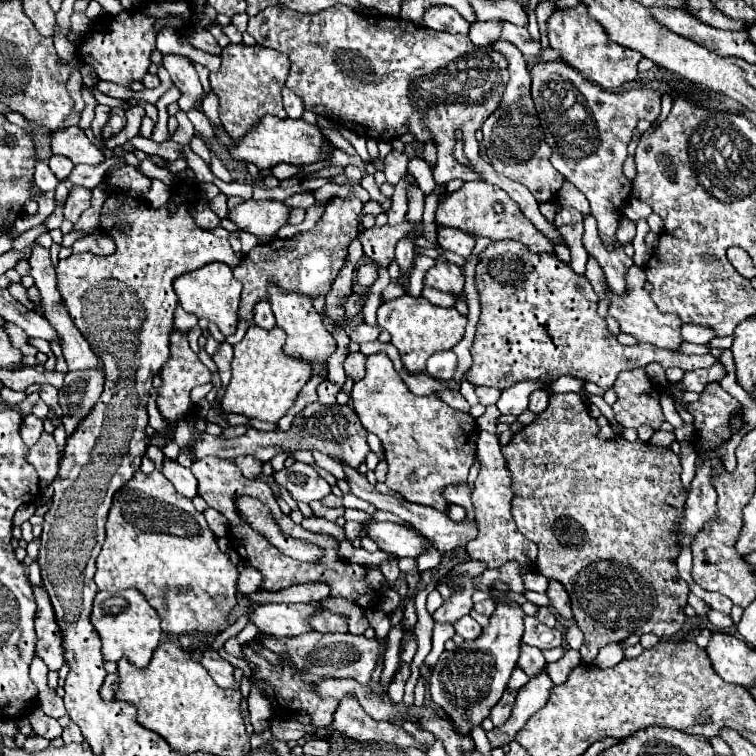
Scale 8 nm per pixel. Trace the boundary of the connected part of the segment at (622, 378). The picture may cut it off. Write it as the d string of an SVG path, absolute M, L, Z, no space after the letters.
M643 367L619 373L615 385L617 401L613 403L615 419L625 428L637 429L639 425L649 425L659 429L665 421L661 411L661 391L653 385Z

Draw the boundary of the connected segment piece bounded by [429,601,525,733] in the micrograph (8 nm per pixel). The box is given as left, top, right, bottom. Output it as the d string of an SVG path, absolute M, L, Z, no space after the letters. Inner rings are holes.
M495 603L497 609L479 639L465 641L453 651L443 651L431 671L429 693L435 705L439 705L451 717L459 733L469 733L473 725L479 725L489 715L491 707L501 699L519 659L525 613L515 603Z

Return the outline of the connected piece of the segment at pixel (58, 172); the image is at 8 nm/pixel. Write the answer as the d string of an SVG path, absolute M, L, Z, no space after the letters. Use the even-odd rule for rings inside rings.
M51 155L51 159L49 159L47 163L49 163L51 171L55 173L55 177L57 177L59 181L63 181L65 177L69 177L69 173L71 173L71 169L73 169L73 163L71 163L67 157L59 157L59 155Z

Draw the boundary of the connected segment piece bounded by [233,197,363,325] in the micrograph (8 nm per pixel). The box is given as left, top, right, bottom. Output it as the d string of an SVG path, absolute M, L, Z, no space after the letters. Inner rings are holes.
M335 197L325 205L323 217L311 231L297 233L291 239L273 239L269 243L261 243L253 247L243 257L243 263L233 269L235 279L243 283L239 319L253 325L253 309L257 301L269 299L267 289L271 283L283 289L283 293L303 293L311 299L317 299L319 295L327 295L345 263L349 243L359 233L357 217L361 209L363 203L357 197L347 197L347 199Z

